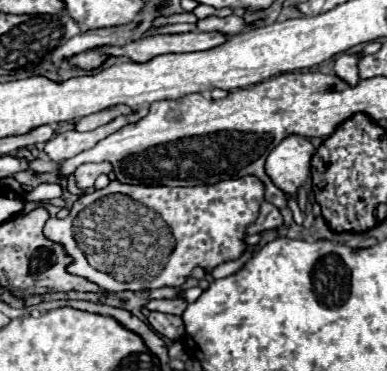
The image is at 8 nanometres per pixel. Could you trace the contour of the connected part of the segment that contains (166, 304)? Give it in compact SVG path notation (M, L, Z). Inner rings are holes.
M172 298L172 300L150 300L144 308L150 310L150 312L168 312L168 314L182 314L184 308L188 304L184 300L178 300L178 298Z

